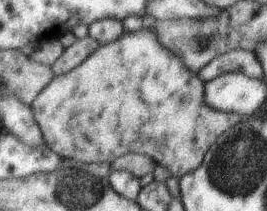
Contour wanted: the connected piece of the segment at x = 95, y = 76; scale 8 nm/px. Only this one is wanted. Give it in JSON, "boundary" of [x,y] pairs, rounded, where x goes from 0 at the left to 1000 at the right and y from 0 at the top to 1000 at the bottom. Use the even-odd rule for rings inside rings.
{"boundary":[[[554,109],[506,156],[468,147],[461,175],[401,213],[375,213],[251,355],[210,360],[206,384],[139,460],[124,502],[176,682],[199,716],[217,716],[228,744],[341,777],[412,773],[446,735],[521,725],[625,796],[648,839],[674,853],[719,810],[738,810],[738,791],[753,791],[764,768],[768,730],[828,645],[876,616],[914,569],[899,540],[783,507],[768,488],[764,431],[768,398],[749,360],[708,336],[685,289],[588,185],[588,152]],[[408,488],[453,507],[468,498],[468,526],[438,526],[461,545],[408,545]]]}

